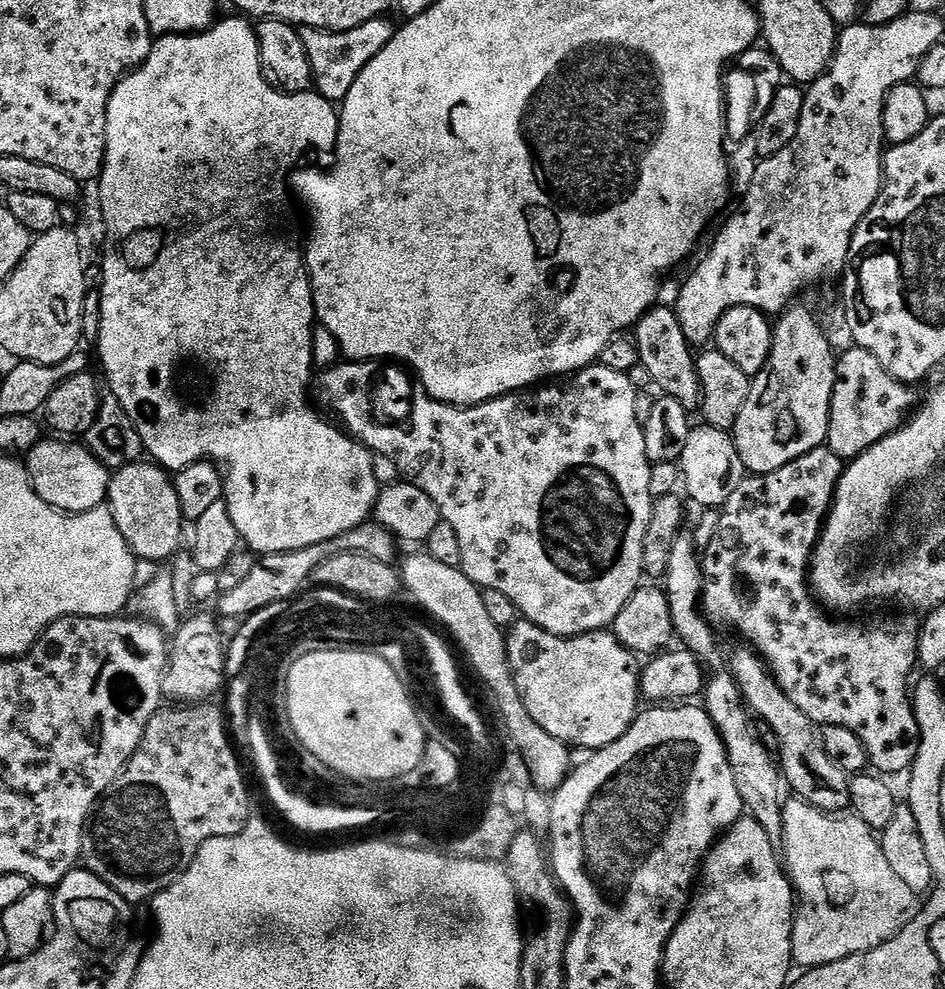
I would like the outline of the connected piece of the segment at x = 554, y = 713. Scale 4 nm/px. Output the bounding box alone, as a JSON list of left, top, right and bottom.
[506,618,642,750]

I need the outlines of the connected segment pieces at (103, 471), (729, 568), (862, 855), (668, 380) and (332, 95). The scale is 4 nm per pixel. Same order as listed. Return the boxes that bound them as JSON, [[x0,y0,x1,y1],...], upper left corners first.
[[26,439,109,512],[702,446,920,774],[784,798,918,970],[634,306,701,414],[299,18,394,102]]

